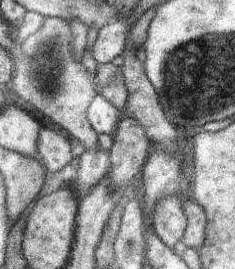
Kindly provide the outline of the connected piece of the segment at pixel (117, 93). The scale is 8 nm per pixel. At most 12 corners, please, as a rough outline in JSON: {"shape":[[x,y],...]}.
{"shape":[[111,62],[97,65],[98,94],[120,112],[129,96],[123,67]]}

